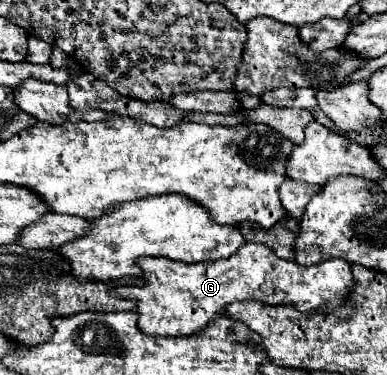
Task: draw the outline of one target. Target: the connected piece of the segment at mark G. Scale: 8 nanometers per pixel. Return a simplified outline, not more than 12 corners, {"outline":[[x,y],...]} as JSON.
{"outline":[[265,244],[227,260],[139,260],[149,336],[191,336],[235,300],[347,306],[347,260],[301,266]]}

